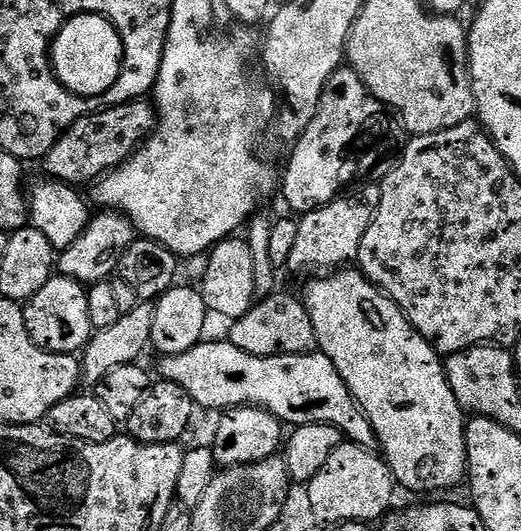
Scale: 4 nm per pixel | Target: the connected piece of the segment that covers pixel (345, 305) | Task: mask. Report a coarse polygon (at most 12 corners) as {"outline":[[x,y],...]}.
{"outline":[[357,268],[304,301],[401,489],[463,485],[443,355]]}

